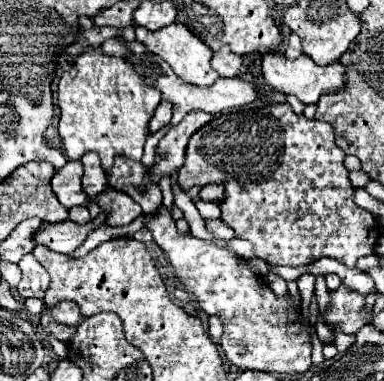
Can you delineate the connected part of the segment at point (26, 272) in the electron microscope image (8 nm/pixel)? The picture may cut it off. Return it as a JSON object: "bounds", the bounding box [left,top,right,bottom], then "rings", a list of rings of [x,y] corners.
{"bounds":[16,253,48,299],"rings":[[[32,253],[24,255],[18,263],[18,267],[22,269],[22,279],[16,287],[18,295],[20,297],[38,297],[38,299],[44,299],[44,293],[48,289],[48,273],[46,269],[36,261],[36,257]]]}

